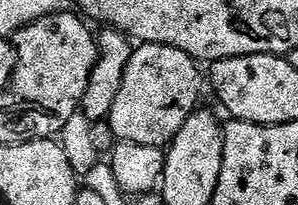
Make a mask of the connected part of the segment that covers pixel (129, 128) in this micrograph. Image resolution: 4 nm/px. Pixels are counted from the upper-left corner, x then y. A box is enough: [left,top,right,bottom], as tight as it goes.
[109,43,204,148]

